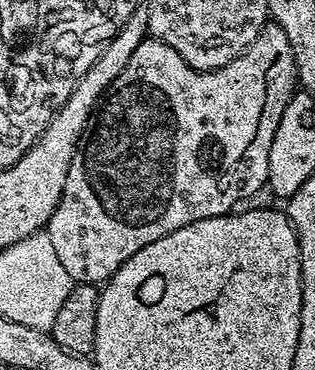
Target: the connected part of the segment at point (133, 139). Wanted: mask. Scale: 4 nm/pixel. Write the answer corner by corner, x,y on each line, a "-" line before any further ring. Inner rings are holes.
266,24
259,32
259,36
235,61
220,66
217,70
191,68
187,60
183,60
183,56
175,52
175,48
159,41
158,38
146,37
145,41
139,44
139,48
135,48
131,60
127,60
127,68
123,68
123,72
119,72
119,76
115,76
115,80
106,88
101,101
97,104
97,109
91,112
85,131
81,133
75,156
71,160
71,168
67,172
67,184
63,184
63,196
59,196
59,204
49,217
47,233
51,236
51,244
55,248
55,253
59,255
59,261
63,263
63,268
67,268
67,276
71,276
77,284
83,282
104,284
127,259
135,256
135,252
139,252
139,248
155,244
155,240
195,220
207,220
230,213
232,205
237,203
238,199
250,195
255,188
268,183
267,160
271,156
271,140
275,140
275,128
279,128
279,116
283,116
283,108
287,108
298,86
297,65
291,52
291,43
287,40
287,32
283,32
283,28
276,24

